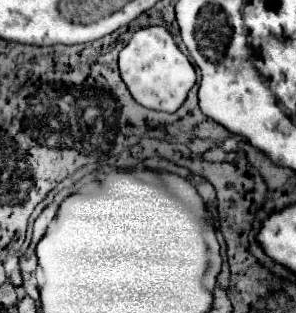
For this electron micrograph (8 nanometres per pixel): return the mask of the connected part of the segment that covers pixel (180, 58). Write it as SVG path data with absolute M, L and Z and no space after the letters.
M144 27L132 35L128 45L120 51L120 73L128 91L140 105L166 113L176 111L196 83L192 63L164 27Z

